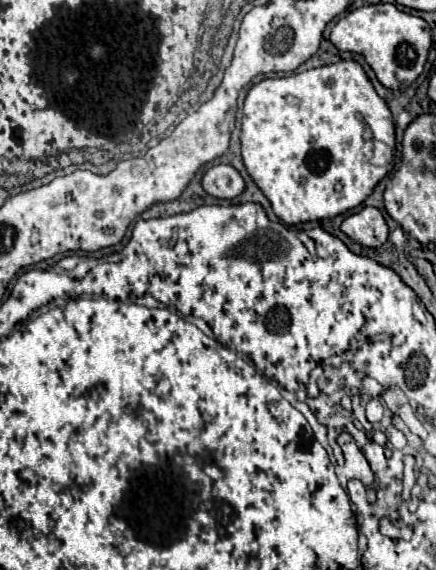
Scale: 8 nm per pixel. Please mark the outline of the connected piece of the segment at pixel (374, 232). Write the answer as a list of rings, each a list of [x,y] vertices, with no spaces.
[[[366,206],[360,212],[350,214],[342,224],[340,230],[356,244],[362,246],[382,246],[388,238],[388,226],[380,214],[380,210]]]

